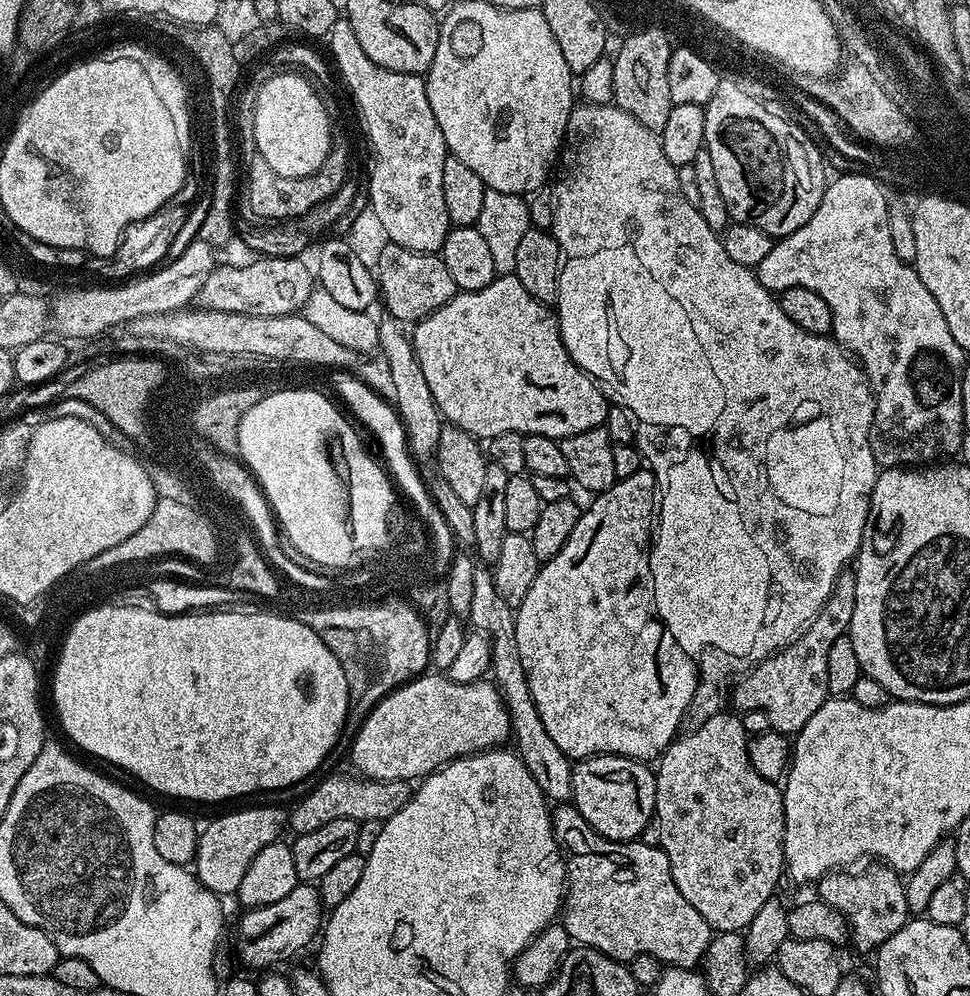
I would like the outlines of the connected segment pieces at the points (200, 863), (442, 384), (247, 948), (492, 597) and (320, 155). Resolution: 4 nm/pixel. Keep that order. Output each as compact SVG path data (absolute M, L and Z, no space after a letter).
M240 808L237 812L228 812L208 825L203 825L196 842L196 858L194 861L194 875L200 885L210 889L221 898L231 897L242 886L242 877L246 875L246 866L254 862L258 850L277 843L281 839L280 831L286 828L286 812L280 808Z
M497 275L496 279L490 282L490 286L482 286L482 290L477 292L457 291L456 297L446 306L434 310L423 320L415 325L416 328L410 332L412 348L416 352L417 361L419 362L422 374L425 375L426 383L430 388L430 394L439 408L441 417L451 427L460 428L466 434L475 436L481 442L492 440L498 434L503 432L519 432L529 436L545 436L554 441L561 441L574 434L582 434L591 428L598 428L603 425L608 416L610 407L609 401L600 390L600 385L593 380L588 373L583 372L574 361L572 355L564 348L564 343L560 337L560 325L554 315L553 309L549 305L541 304L535 300L529 292L518 282L516 275Z
M300 882L294 890L290 890L290 894L286 894L286 898L270 902L270 906L249 908L243 914L245 916L236 924L236 952L246 967L268 970L273 966L280 966L276 964L290 959L295 952L302 951L312 939L312 943L317 939L326 909L320 903L319 887Z
M478 566L473 572L474 591L468 618L472 626L486 635L491 646L491 679L500 692L510 718L515 751L523 760L530 774L538 783L539 789L549 801L563 803L572 796L572 762L562 754L558 746L547 733L534 706L533 696L529 692L528 680L522 670L522 662L518 653L515 611L504 602L493 584L492 571L489 567Z
M284 76L284 80L272 80L272 84L257 87L257 100L254 102L253 138L259 159L265 160L270 170L286 178L302 178L314 174L318 166L324 162L324 148L328 148L328 124L324 124L324 112L320 112L320 104L316 104L316 96L300 84L300 80L292 80L293 76Z

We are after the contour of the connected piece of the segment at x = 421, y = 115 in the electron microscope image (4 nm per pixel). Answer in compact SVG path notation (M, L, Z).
M337 18L330 26L326 43L327 55L340 61L336 69L344 70L356 92L376 144L376 175L366 180L367 203L378 214L391 243L415 252L439 253L450 227L446 198L442 198L442 162L450 153L426 98L425 77L415 72L386 70L370 62L346 18Z

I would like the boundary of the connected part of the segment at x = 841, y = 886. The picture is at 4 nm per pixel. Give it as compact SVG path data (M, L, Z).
M876 866L861 876L847 876L844 870L829 872L818 882L818 898L834 910L838 910L846 918L850 933L850 944L860 952L871 953L880 947L890 934L894 934L900 927L907 924L910 913L906 906L906 890L904 880L896 869L887 866Z

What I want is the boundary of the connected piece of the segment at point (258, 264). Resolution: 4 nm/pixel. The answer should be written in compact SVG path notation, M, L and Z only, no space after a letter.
M266 256L241 269L221 263L202 282L199 307L250 316L291 316L303 309L314 287L313 273L302 261L295 256Z

